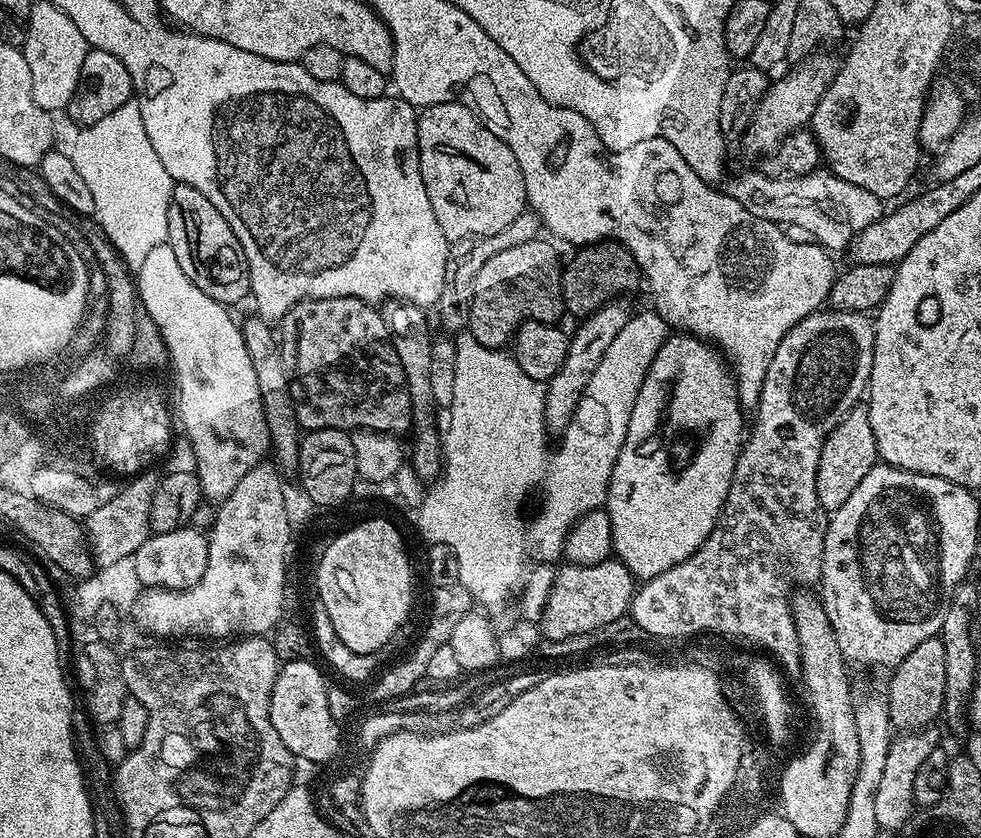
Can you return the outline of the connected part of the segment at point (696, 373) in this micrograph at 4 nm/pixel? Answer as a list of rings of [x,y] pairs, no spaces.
[[[669,335],[667,342],[662,346],[662,350],[658,350],[658,354],[642,382],[642,390],[638,390],[638,398],[634,402],[634,410],[630,414],[628,433],[622,442],[618,462],[614,462],[614,470],[610,474],[610,482],[608,483],[606,511],[612,527],[612,552],[615,559],[621,560],[632,571],[632,575],[637,581],[649,580],[662,574],[662,570],[670,570],[670,566],[678,566],[678,562],[690,558],[690,554],[694,554],[694,550],[698,550],[698,546],[702,546],[702,542],[706,542],[706,538],[714,530],[722,506],[726,502],[726,494],[730,490],[736,458],[740,454],[742,437],[746,432],[746,420],[744,424],[743,415],[745,416],[745,413],[740,406],[740,397],[736,394],[735,379],[719,351],[713,350],[698,336]]]

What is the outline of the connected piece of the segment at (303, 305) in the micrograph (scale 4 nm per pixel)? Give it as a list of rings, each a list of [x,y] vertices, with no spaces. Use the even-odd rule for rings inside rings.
[[[349,296],[314,298],[298,302],[279,321],[282,362],[286,362],[292,405],[301,429],[313,432],[323,428],[342,428],[401,434],[413,427],[406,374],[402,362],[398,362],[392,337],[388,335],[387,319],[376,308],[379,307],[375,303]]]

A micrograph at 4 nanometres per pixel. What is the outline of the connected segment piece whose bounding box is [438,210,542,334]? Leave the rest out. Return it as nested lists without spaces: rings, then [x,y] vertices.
[[[525,210],[506,226],[506,230],[498,230],[498,234],[489,236],[471,236],[449,243],[446,254],[446,282],[442,282],[442,294],[438,311],[440,324],[445,333],[459,334],[467,329],[470,322],[470,306],[474,306],[474,278],[478,278],[478,270],[494,258],[494,254],[502,254],[502,250],[510,250],[510,246],[522,246],[522,242],[530,242],[541,235],[540,217],[531,210]]]

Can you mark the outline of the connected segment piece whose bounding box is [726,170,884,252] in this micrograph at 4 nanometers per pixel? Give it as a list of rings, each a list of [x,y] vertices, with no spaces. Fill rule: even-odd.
[[[817,170],[805,176],[774,177],[763,174],[736,176],[726,185],[726,191],[729,196],[742,202],[742,206],[746,206],[746,210],[750,210],[750,214],[754,214],[754,218],[762,218],[766,222],[781,226],[790,224],[802,226],[807,233],[811,234],[815,243],[827,248],[830,252],[842,248],[847,249],[855,236],[858,236],[866,226],[880,219],[884,212],[882,202],[876,195],[870,194],[860,186],[855,186],[854,183],[843,181],[827,170]]]

